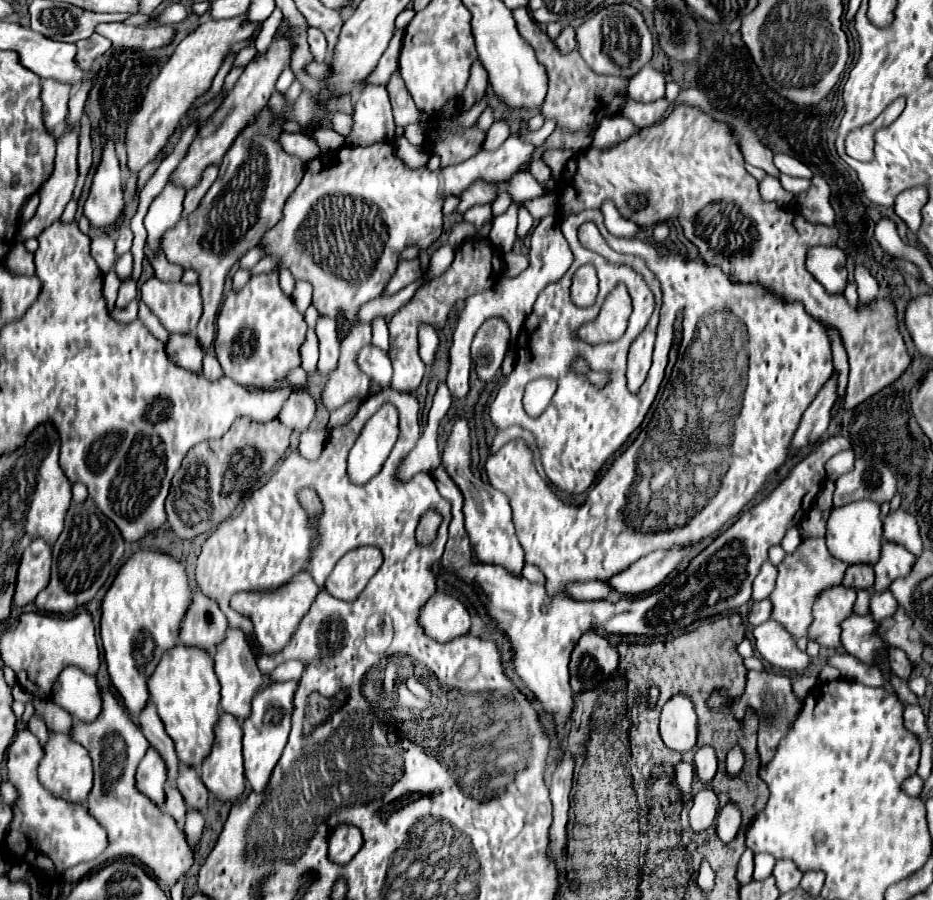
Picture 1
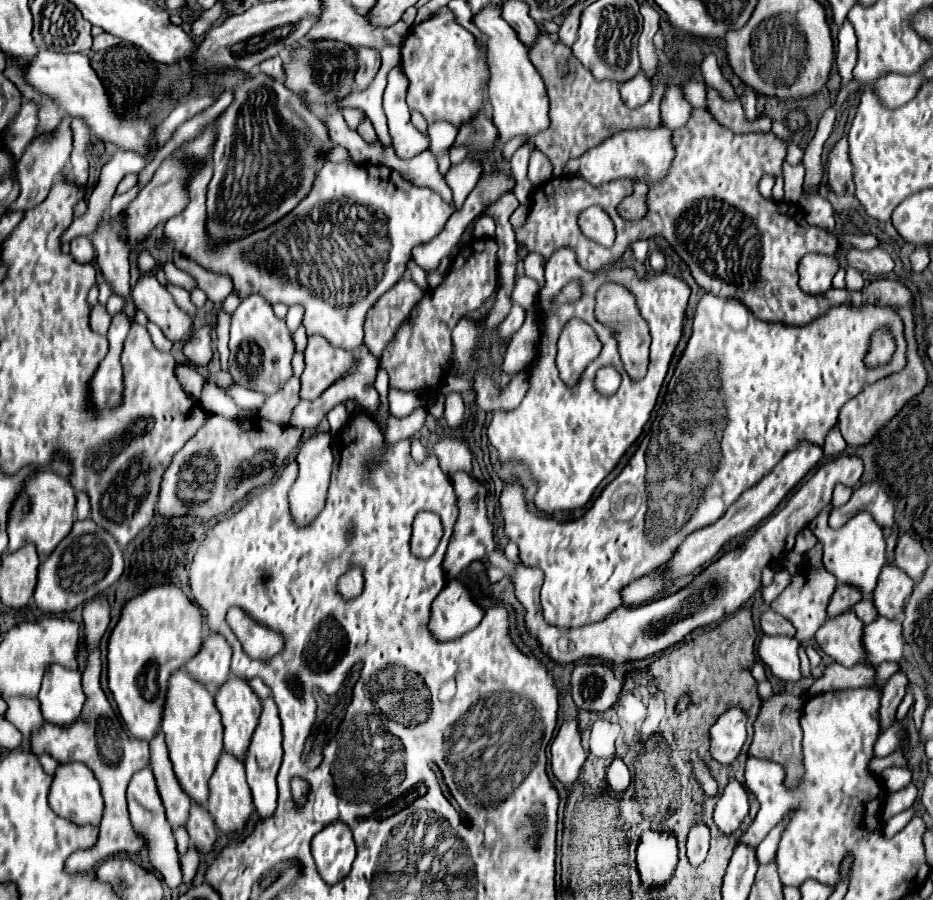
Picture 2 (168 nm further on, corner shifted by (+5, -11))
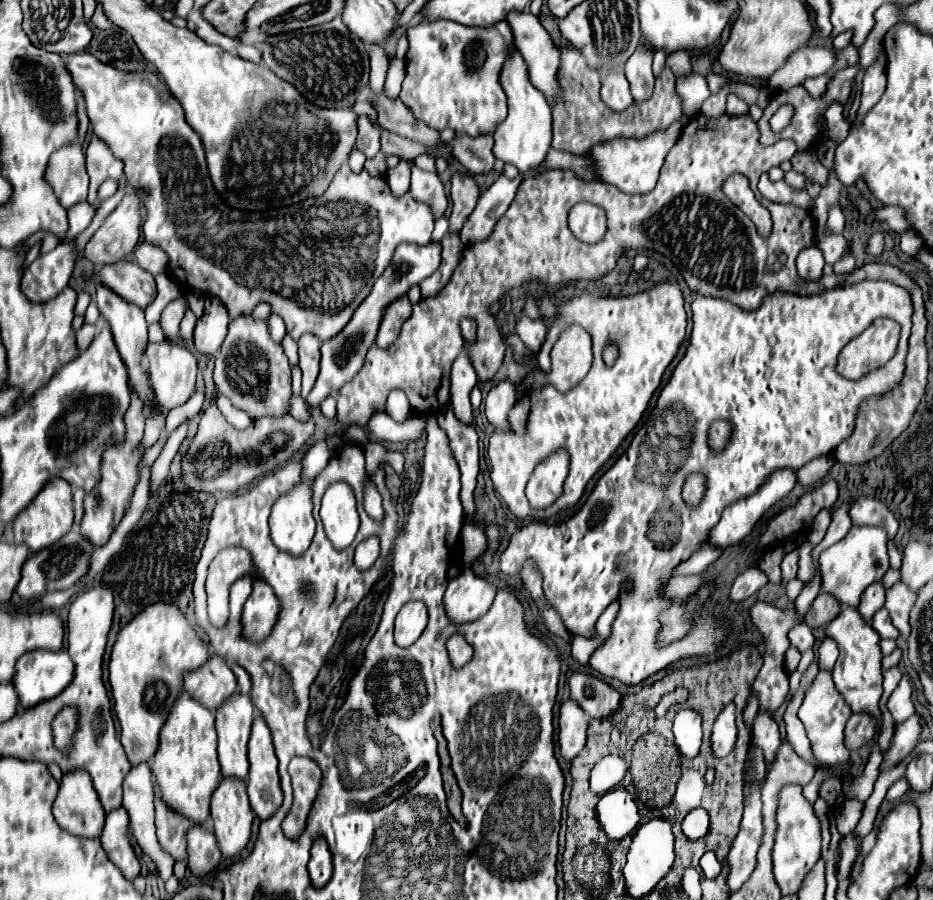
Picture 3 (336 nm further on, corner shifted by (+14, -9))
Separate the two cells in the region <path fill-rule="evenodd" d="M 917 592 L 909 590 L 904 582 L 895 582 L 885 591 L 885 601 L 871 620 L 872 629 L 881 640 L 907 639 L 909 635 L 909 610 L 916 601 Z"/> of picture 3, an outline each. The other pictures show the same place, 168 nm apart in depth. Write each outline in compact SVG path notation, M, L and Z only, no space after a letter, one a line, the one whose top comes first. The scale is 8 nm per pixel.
M895 582L885 591L883 608L887 610L892 625L901 634L901 639L907 639L909 635L909 610L916 601L917 592L909 590L904 582Z
M883 607L875 612L871 620L871 625L872 629L876 630L876 633L880 635L881 640L889 639L896 641L901 637L900 632L892 625L887 610Z

